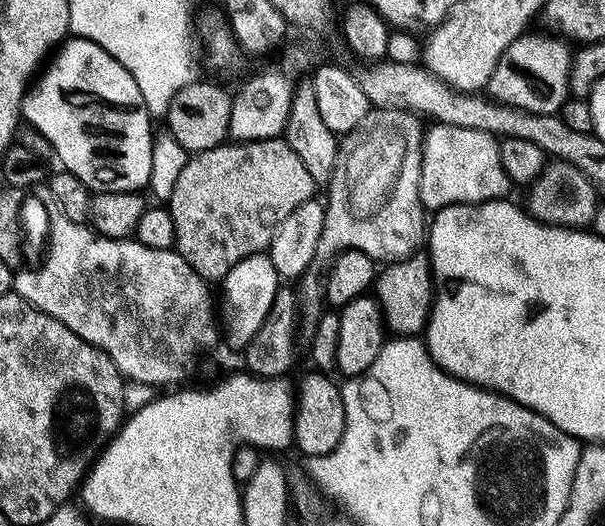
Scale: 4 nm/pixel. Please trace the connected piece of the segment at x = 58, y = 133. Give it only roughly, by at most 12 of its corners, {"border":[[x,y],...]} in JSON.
{"border":[[67,39],[22,100],[94,192],[150,182],[140,86]]}

